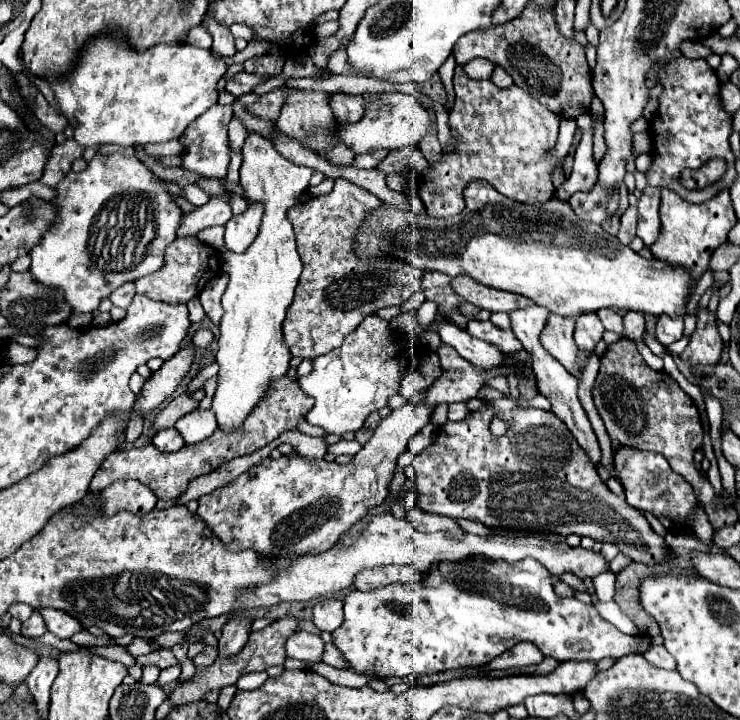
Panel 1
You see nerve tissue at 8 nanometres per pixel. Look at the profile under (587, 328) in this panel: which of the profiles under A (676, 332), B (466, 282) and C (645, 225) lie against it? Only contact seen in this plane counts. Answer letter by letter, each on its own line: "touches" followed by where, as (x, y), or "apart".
A: apart
B: apart
C: apart

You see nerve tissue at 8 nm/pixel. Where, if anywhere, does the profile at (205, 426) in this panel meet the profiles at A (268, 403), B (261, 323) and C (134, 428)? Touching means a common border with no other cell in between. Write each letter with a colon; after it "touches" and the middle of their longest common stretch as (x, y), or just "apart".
A: touches (204, 440)
B: touches (214, 417)
C: apart

